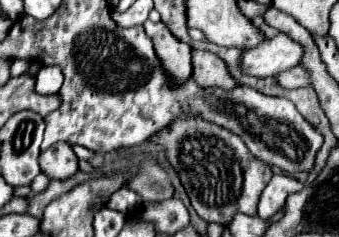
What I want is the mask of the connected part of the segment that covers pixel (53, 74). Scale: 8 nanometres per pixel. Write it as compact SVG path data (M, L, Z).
M41 66L39 72L35 74L35 90L41 96L53 96L59 92L63 82L63 74L61 68L57 66Z

